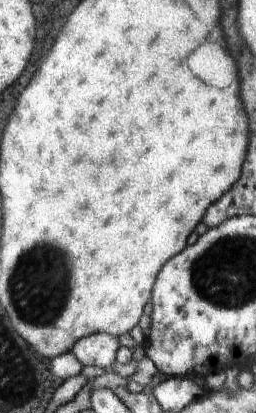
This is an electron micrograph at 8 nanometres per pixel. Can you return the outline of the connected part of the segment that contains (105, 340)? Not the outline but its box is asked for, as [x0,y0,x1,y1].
[70,333,120,372]

